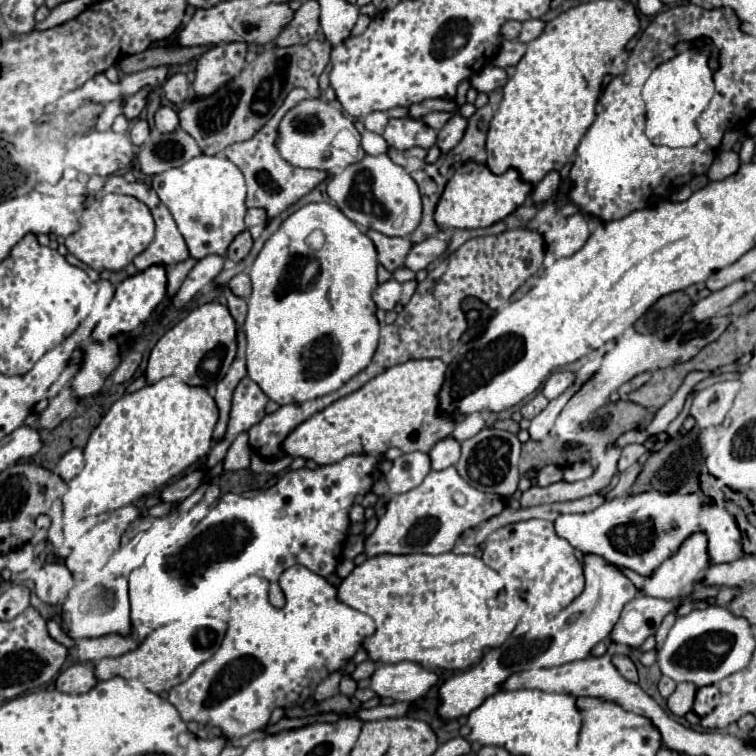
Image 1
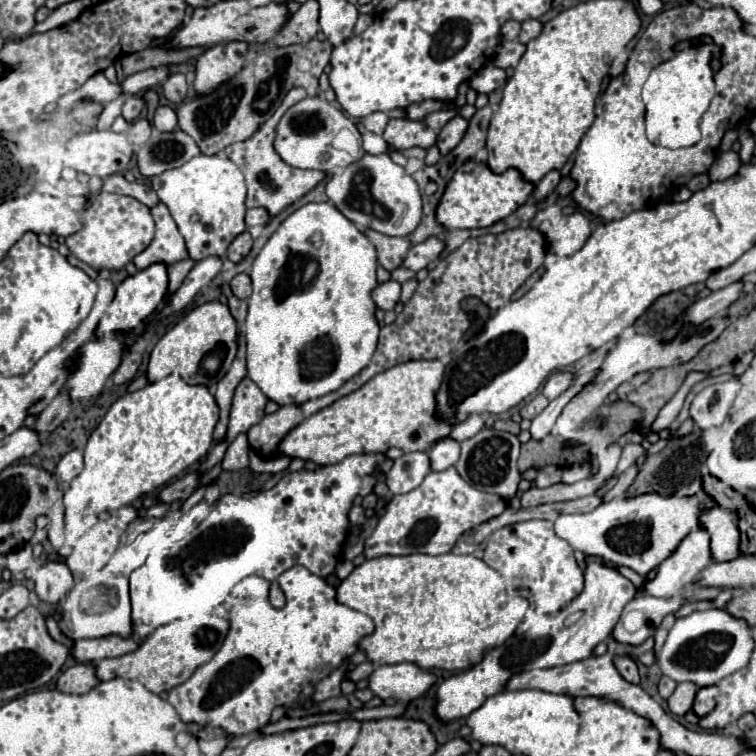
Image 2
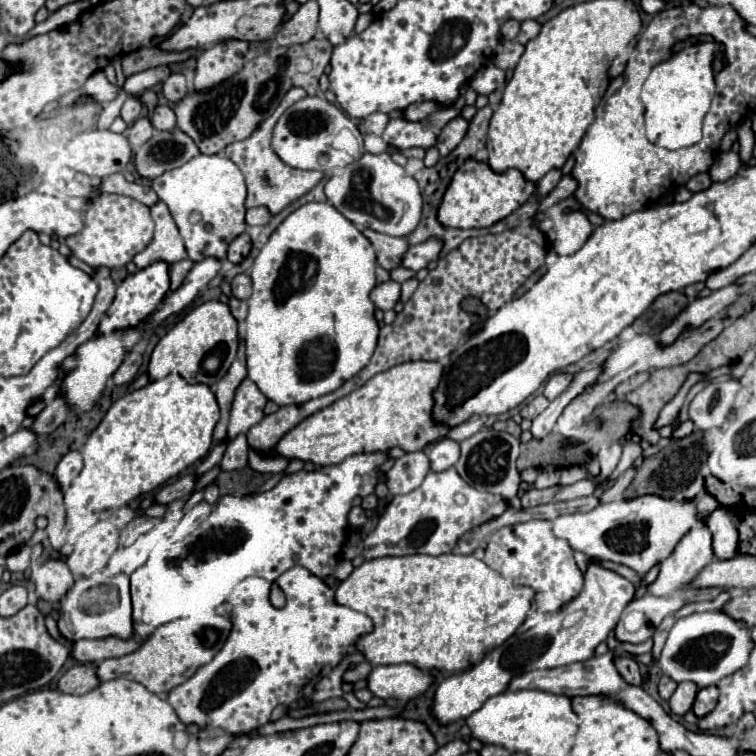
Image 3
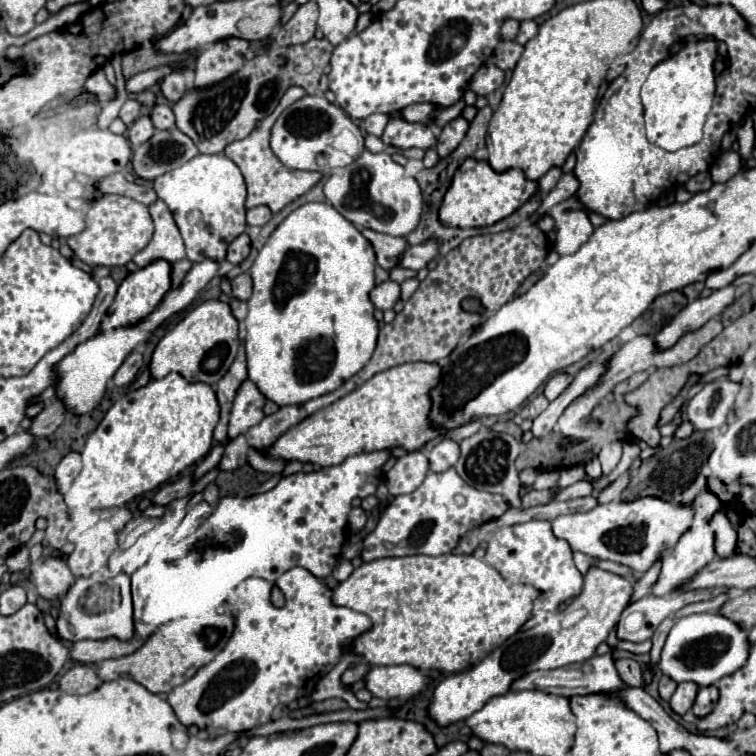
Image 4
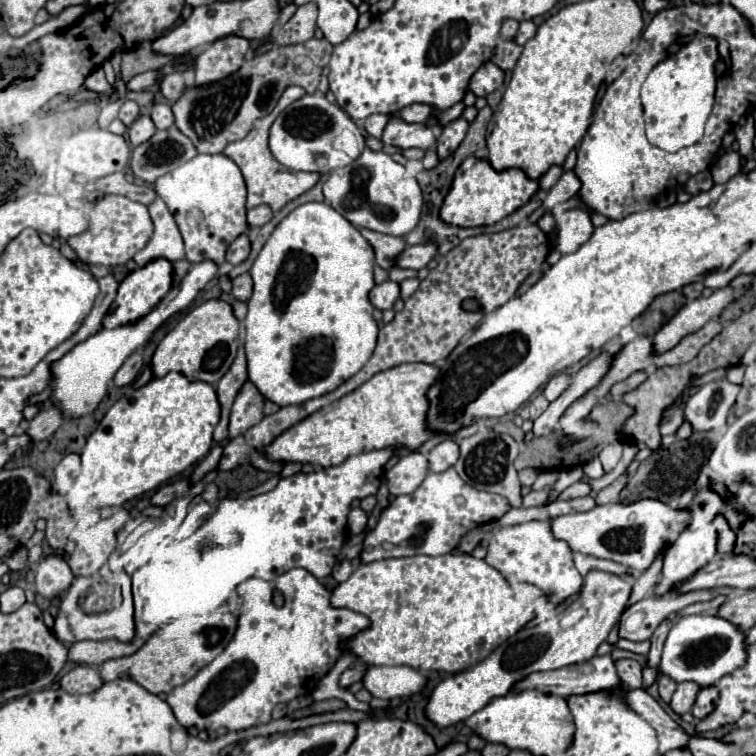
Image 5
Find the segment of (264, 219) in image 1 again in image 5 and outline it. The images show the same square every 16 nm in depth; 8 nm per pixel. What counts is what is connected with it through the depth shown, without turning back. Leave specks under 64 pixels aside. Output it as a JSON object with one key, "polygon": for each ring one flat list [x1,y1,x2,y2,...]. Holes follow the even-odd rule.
{"polygon":[[266,204,256,206,256,208,248,210,248,224,250,224,250,226,264,226,266,222,272,220,272,214,274,214,274,212,272,212,270,206,266,206]]}

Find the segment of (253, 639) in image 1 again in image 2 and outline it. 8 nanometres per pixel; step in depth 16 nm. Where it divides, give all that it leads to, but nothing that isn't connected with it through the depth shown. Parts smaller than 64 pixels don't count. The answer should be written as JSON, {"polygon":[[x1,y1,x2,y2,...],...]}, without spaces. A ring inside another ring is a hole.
{"polygon":[[292,566,290,570,286,570,278,578,278,584,286,596,286,606,278,610,268,600,268,580,260,576,248,576,234,588,234,600,240,602,234,604,228,614,230,632,222,648,184,684,168,692,168,702,176,708,182,722,220,726,234,738,250,734,270,722,270,714,276,706,290,706,292,702,298,702,298,696,300,700,310,698,314,694,314,686,334,668,338,668,346,656,352,656,358,650,358,640,374,630,374,622,370,616,338,604,334,588,328,586,324,578,308,572,304,566]]}

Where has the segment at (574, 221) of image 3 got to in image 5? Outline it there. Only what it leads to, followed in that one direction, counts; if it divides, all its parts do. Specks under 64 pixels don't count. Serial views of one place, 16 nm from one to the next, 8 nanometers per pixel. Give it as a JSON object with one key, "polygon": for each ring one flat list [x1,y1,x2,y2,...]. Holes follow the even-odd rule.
{"polygon":[[554,208,554,214,556,214,558,250,562,254,576,252,576,248,580,248,580,244,584,244,594,232,590,214,582,208,572,208,564,212,560,208]]}

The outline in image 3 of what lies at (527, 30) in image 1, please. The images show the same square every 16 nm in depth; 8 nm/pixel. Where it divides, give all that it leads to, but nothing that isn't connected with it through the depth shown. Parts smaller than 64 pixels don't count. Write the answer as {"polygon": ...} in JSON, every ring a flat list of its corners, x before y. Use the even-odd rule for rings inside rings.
{"polygon":[[526,20,526,22,522,22,522,26,520,26,520,34,518,34,518,42,520,44,526,44,528,40,532,40,536,34,538,34,538,30,540,30,540,24,536,22,536,20]]}

